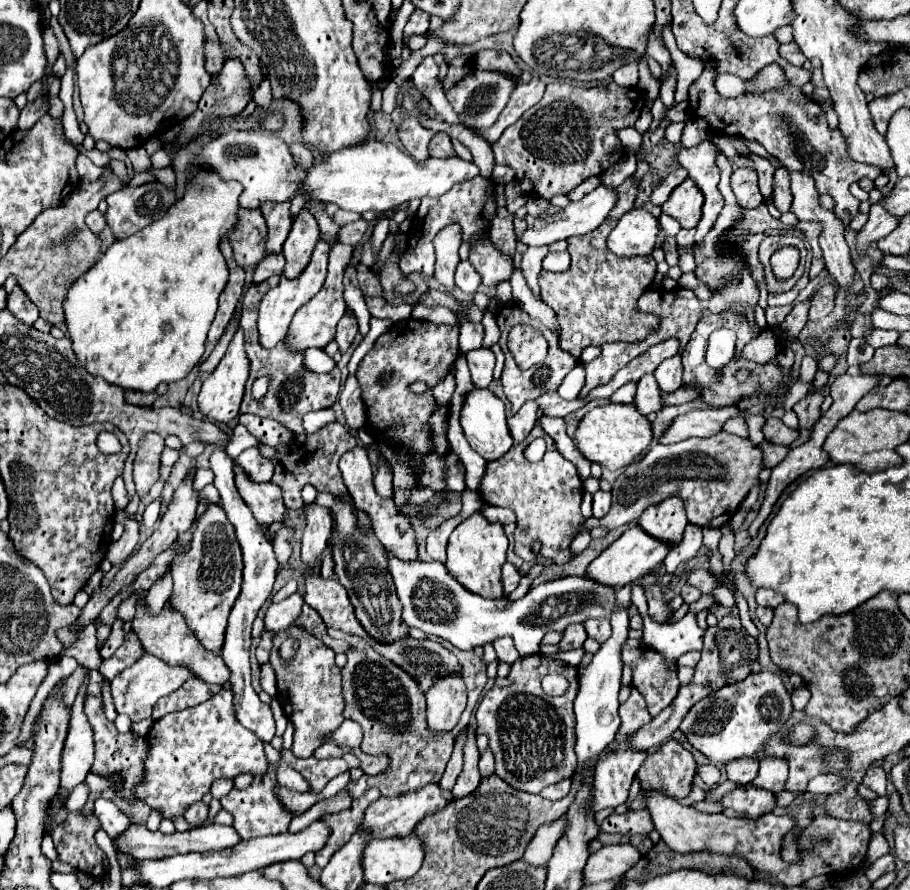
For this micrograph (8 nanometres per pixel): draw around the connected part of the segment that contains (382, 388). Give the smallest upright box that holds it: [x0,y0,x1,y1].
[358,320,460,462]

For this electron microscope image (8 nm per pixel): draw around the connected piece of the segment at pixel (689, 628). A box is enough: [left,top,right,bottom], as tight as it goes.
[632,584,704,666]

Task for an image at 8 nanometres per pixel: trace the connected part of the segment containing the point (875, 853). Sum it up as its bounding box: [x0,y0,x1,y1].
[866,832,889,863]

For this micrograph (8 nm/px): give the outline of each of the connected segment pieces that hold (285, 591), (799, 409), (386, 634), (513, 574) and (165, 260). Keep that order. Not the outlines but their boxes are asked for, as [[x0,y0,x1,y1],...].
[[272,580,298,603],[790,390,824,448],[316,492,408,644],[502,562,520,594],[62,172,242,392]]

